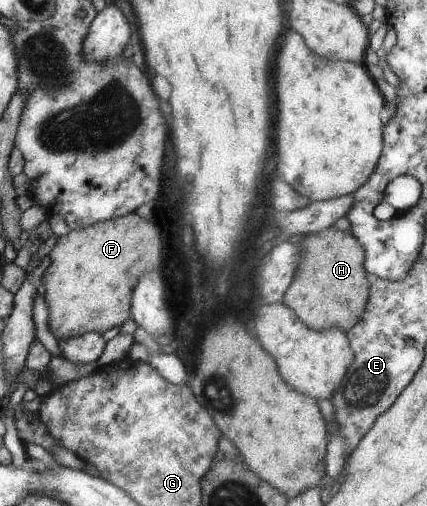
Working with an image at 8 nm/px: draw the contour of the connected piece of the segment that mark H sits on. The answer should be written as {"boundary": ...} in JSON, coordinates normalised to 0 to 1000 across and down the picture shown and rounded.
{"boundary":[[[778,447],[763,451],[761,460],[721,462],[698,482],[712,494],[712,510],[665,575],[663,599],[731,652],[796,648],[806,658],[815,656],[843,632],[862,589],[862,542],[850,532],[848,484],[817,455],[796,457]]]}

